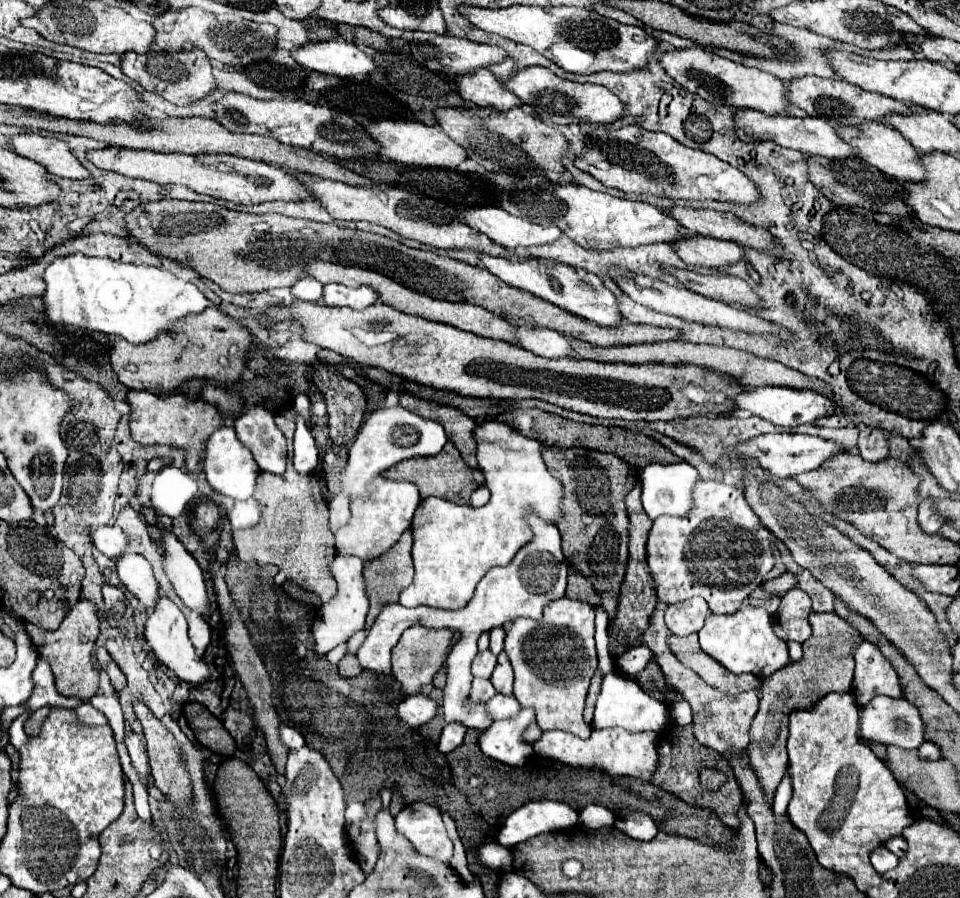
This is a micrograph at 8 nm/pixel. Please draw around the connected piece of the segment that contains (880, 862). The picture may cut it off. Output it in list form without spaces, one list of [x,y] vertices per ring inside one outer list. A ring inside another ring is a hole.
[[[881,847],[875,855],[871,855],[871,865],[873,865],[873,869],[875,869],[879,875],[895,869],[897,863],[899,863],[899,859],[897,859],[887,847]]]

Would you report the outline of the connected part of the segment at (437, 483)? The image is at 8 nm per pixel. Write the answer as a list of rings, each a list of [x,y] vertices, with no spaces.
[[[447,441],[443,451],[439,451],[439,455],[433,457],[419,457],[419,459],[409,459],[405,463],[399,463],[387,471],[383,471],[383,477],[391,477],[391,479],[401,479],[401,481],[409,481],[413,485],[417,485],[421,499],[427,497],[439,497],[439,499],[447,499],[459,505],[471,505],[471,493],[479,487],[485,485],[485,477],[479,469],[471,469],[463,463],[457,447]]]

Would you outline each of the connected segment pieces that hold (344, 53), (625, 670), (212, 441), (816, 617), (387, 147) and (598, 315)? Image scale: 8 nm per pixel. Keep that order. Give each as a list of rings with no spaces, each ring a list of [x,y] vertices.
[[[341,37],[321,43],[307,43],[301,49],[293,51],[293,57],[305,69],[337,77],[369,77],[379,69],[369,53],[361,51],[357,45],[347,43]]]
[[[641,645],[641,647],[631,647],[629,651],[625,651],[617,665],[619,665],[619,673],[629,677],[629,679],[635,679],[635,675],[647,665],[647,661],[651,659],[651,651],[647,645]]]
[[[219,427],[207,441],[205,445],[205,477],[209,485],[219,491],[221,495],[233,497],[233,499],[247,499],[253,495],[255,489],[255,479],[259,475],[259,467],[253,461],[251,451],[241,445],[241,441],[235,437],[233,427]]]
[[[811,613],[809,625],[813,633],[803,643],[801,661],[789,663],[783,669],[775,671],[775,675],[769,675],[761,681],[759,711],[749,731],[749,737],[751,737],[747,745],[749,767],[757,775],[759,785],[769,805],[773,805],[775,789],[787,773],[785,741],[787,741],[787,721],[789,721],[791,711],[799,711],[799,709],[807,711],[833,691],[837,693],[851,691],[853,653],[859,647],[859,643],[863,643],[863,639],[859,639],[859,633],[851,625],[847,625],[847,621],[839,619],[835,613]]]
[[[377,121],[367,125],[367,131],[373,139],[377,139],[383,149],[381,155],[385,155],[391,161],[405,163],[405,165],[431,165],[431,167],[443,167],[443,169],[455,169],[459,167],[467,155],[465,149],[459,143],[453,143],[439,125],[429,126],[419,121]]]
[[[479,255],[483,267],[497,275],[501,281],[509,283],[511,287],[517,287],[521,291],[527,291],[547,303],[557,305],[559,309],[565,309],[581,319],[587,319],[599,327],[619,327],[623,321],[623,313],[619,309],[617,297],[603,285],[603,281],[587,273],[583,269],[575,269],[563,263],[547,261],[547,259],[533,259],[531,263],[511,263],[507,259],[491,257],[491,255]]]

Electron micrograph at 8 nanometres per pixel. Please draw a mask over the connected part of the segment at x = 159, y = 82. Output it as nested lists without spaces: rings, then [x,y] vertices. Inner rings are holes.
[[[197,47],[181,53],[167,53],[167,51],[149,51],[145,55],[127,53],[121,59],[121,69],[129,79],[137,81],[145,91],[153,91],[175,105],[191,105],[199,99],[205,99],[217,87],[213,79],[211,61]]]

